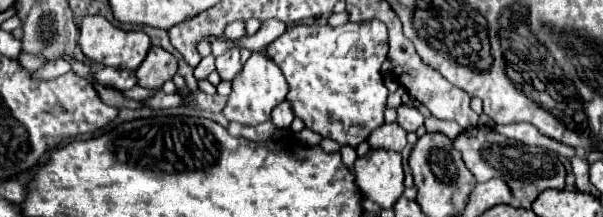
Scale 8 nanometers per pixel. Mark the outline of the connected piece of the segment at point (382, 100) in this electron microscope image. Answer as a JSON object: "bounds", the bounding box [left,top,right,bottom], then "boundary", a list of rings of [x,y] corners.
{"bounds":[266,20,388,148],"boundary":[[[368,20],[358,24],[346,22],[336,28],[328,24],[326,26],[296,24],[290,26],[280,38],[276,38],[266,48],[266,54],[280,66],[288,82],[286,100],[290,102],[294,116],[300,118],[306,124],[306,128],[318,132],[324,138],[332,138],[338,144],[350,144],[356,148],[370,136],[374,128],[384,124],[388,88],[384,86],[380,66],[388,56],[388,32],[386,24],[382,24],[380,20]]]}

